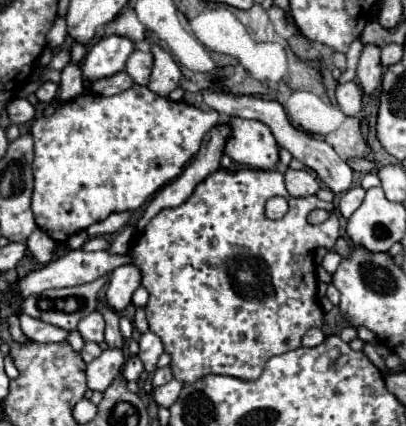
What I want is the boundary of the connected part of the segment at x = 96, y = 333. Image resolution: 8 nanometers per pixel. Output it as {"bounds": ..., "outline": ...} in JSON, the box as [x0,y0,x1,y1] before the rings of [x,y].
{"bounds":[79,311,105,343],"outline":[[[99,311],[83,317],[83,321],[79,323],[79,333],[83,335],[85,341],[93,341],[93,343],[103,343],[103,331],[105,331],[105,319]]]}

